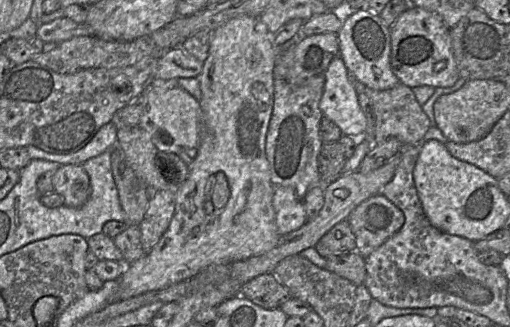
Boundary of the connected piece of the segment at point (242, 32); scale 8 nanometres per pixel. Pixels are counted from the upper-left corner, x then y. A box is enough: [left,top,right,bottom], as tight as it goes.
[109,17,281,302]

